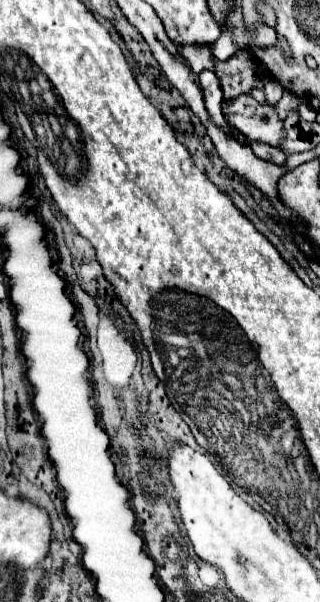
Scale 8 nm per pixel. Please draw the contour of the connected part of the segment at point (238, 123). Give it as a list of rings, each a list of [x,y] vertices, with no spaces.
[[[273,79],[267,81],[263,89],[267,105],[257,103],[251,95],[239,95],[235,99],[221,101],[221,111],[227,123],[247,139],[279,147],[279,141],[285,137],[285,133],[281,119],[273,111],[273,105],[283,97],[283,87]]]

